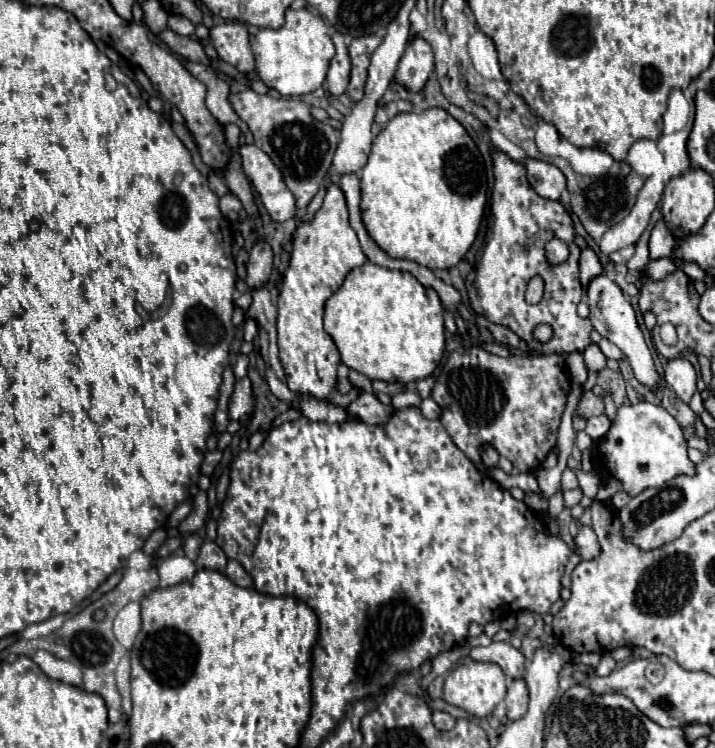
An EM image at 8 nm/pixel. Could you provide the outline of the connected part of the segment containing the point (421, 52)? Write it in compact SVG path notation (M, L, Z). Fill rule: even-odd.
M413 37L407 43L407 49L399 61L395 83L401 83L411 91L421 91L431 71L433 71L431 45L427 45L423 37Z

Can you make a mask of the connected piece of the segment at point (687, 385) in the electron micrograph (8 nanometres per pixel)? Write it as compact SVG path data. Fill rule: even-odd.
M675 357L665 365L665 381L683 403L689 403L697 391L697 371L691 361Z

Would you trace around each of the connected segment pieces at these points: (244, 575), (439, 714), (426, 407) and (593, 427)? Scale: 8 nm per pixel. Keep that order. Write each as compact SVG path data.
M229 561L225 575L227 575L233 583L237 583L239 587L253 587L251 575L249 575L241 565L239 565L239 561Z
M435 711L433 713L433 725L439 731L449 731L455 727L455 717L451 717L449 713L443 713L443 711Z
M431 397L423 399L421 405L419 405L419 409L421 409L423 417L427 417L427 419L439 419L439 405Z
M599 415L599 417L589 417L587 419L587 427L585 427L585 433L593 439L593 441L599 441L607 435L611 427L611 421L607 419L607 415Z

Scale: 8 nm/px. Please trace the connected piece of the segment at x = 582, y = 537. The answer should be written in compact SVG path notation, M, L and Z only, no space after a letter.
M583 525L575 537L575 547L577 547L577 553L583 557L583 559L593 559L599 555L599 543L597 543L597 535L591 527Z

